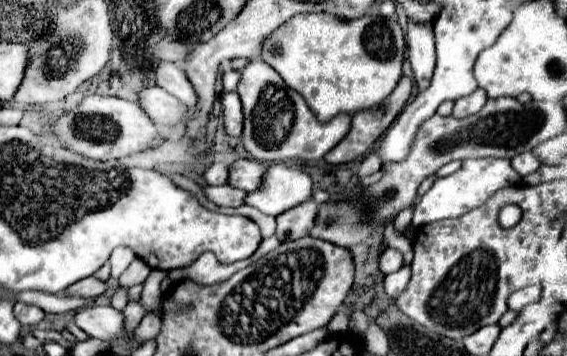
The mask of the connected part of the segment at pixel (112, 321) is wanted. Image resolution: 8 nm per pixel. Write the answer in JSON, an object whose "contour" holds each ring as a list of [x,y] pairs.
{"contour":[[[89,305],[75,313],[75,323],[89,337],[109,339],[123,331],[123,313],[115,311],[109,305]]]}

